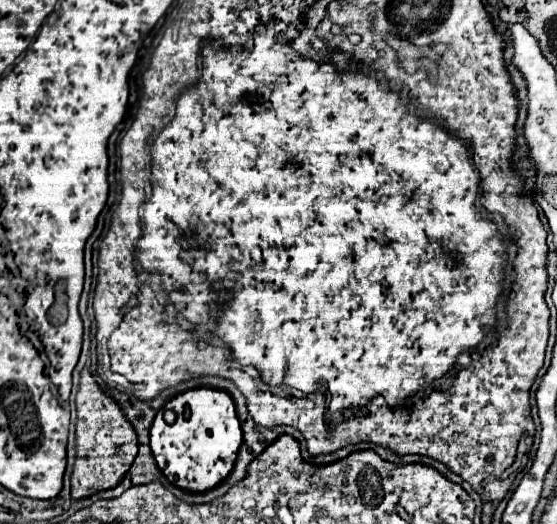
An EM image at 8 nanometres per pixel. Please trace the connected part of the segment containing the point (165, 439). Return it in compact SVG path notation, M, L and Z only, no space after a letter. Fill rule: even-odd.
M196 387L174 395L154 417L150 429L152 455L170 483L188 491L206 491L216 487L232 471L242 443L242 427L236 415L236 403L224 389ZM174 411L174 423L164 421L164 413Z

